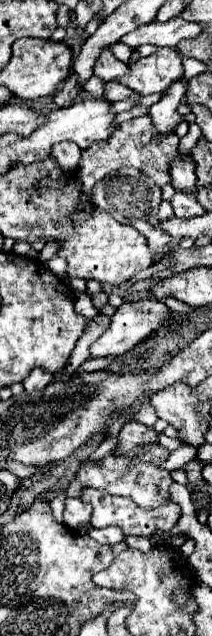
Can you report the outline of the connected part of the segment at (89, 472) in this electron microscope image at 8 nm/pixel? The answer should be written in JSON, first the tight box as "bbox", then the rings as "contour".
{"bbox":[76,442,174,510],"contour":[[[152,442],[146,444],[142,448],[134,448],[128,454],[106,454],[100,462],[84,462],[80,466],[80,470],[76,472],[76,480],[84,486],[84,488],[102,488],[108,494],[118,494],[118,496],[126,496],[130,500],[134,500],[140,508],[152,510],[152,508],[160,508],[166,506],[168,502],[172,502],[170,496],[170,486],[174,484],[172,476],[168,470],[162,468],[162,464],[168,460],[170,452],[160,446],[160,442]]]}

